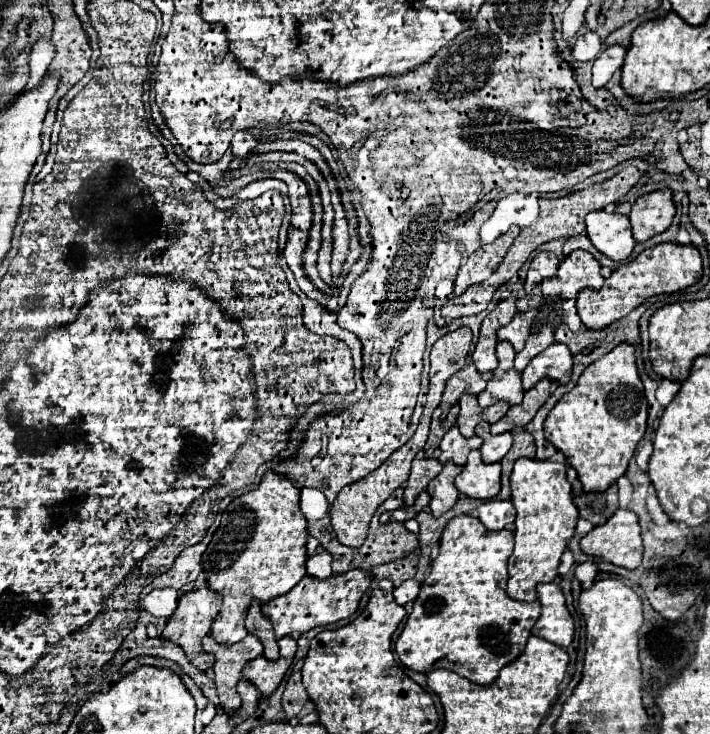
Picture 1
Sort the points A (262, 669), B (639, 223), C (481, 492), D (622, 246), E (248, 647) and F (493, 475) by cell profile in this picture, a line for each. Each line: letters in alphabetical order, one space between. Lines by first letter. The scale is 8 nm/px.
A
B
C F
D
E

